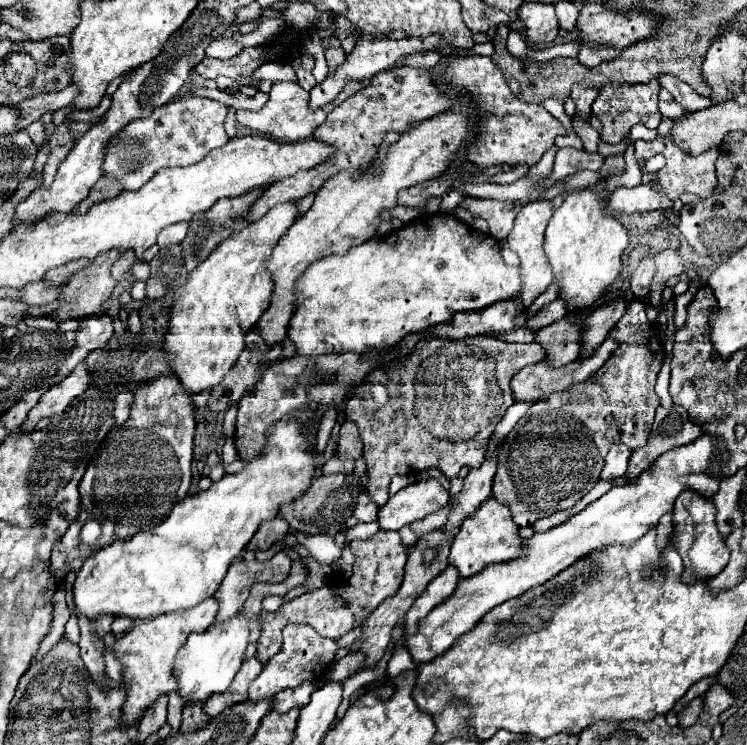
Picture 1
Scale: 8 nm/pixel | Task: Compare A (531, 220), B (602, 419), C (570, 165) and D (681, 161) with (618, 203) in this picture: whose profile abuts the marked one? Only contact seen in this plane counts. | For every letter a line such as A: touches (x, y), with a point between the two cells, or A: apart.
A: apart
B: apart
C: apart
D: touches (663, 191)

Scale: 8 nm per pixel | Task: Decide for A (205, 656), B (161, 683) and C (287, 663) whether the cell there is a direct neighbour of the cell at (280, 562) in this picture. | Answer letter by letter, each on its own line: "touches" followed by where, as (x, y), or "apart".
A: touches (230, 617)
B: touches (218, 607)
C: apart

